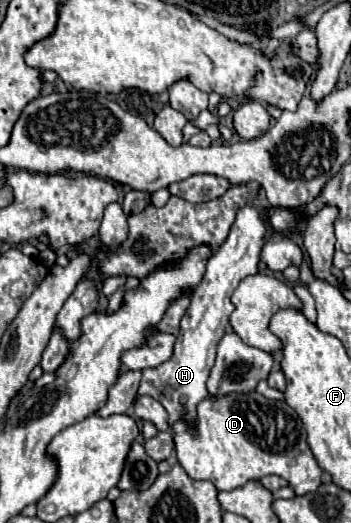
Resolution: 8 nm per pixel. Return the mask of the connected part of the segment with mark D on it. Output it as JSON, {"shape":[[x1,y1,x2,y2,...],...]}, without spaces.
{"shape":[[258,392,248,394,226,394,224,398,204,398,196,410,196,422,190,426,188,422,180,420,172,424,174,432,174,452,180,466,192,480,208,480,218,490,234,490,244,486,248,480,260,480,264,476,276,474,288,480,298,496,314,492,320,486,322,470,308,448,306,430,302,420,298,418,296,410,292,410,284,400,268,400]]}

